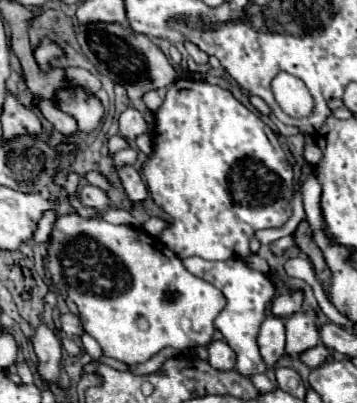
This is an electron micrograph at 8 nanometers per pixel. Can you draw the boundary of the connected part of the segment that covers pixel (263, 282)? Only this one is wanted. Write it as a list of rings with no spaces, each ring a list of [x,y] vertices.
[[[230,257],[226,261],[206,261],[206,259],[202,259],[202,279],[212,283],[214,287],[218,287],[228,301],[216,317],[214,326],[222,333],[226,343],[236,353],[236,371],[242,373],[244,377],[248,377],[252,373],[266,373],[266,365],[264,365],[262,357],[258,353],[256,337],[258,337],[260,325],[266,317],[266,307],[276,297],[276,287],[268,279],[268,275],[252,269],[240,257]]]

